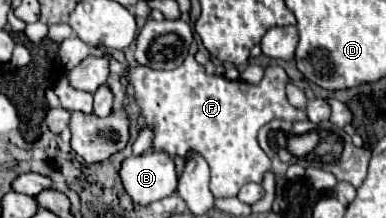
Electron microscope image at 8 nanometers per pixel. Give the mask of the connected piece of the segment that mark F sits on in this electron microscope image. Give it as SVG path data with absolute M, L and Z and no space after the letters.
M70 37L60 45L60 61L66 69L72 69L68 73L72 87L82 89L82 91L90 91L94 93L96 87L104 85L110 71L118 73L118 75L126 75L128 83L132 83L132 93L136 99L136 105L142 109L144 119L148 123L148 127L154 129L154 149L162 149L168 155L180 155L184 157L188 151L198 151L210 165L210 191L214 193L214 197L230 197L230 195L238 195L240 187L254 181L254 183L262 183L262 175L270 169L270 159L268 155L264 155L264 151L258 145L258 129L266 123L270 123L274 117L276 119L286 119L286 121L304 121L306 113L292 107L286 99L286 83L288 83L288 75L284 73L282 67L268 67L264 73L264 79L258 85L250 85L246 81L230 81L226 77L220 75L206 75L204 67L192 57L188 55L186 61L172 69L172 71L156 71L150 67L134 67L134 69L124 69L118 61L114 61L110 55L106 57L94 57L94 55L108 55L102 49L92 49L88 47L84 41L80 41L78 37Z

